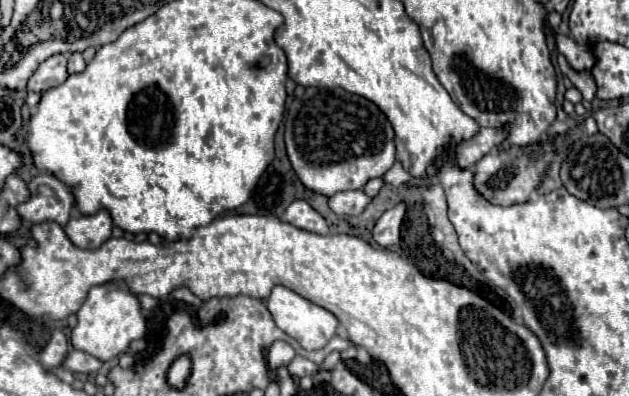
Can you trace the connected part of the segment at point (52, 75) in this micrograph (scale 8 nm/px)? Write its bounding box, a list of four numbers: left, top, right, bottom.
[27,54,69,94]

